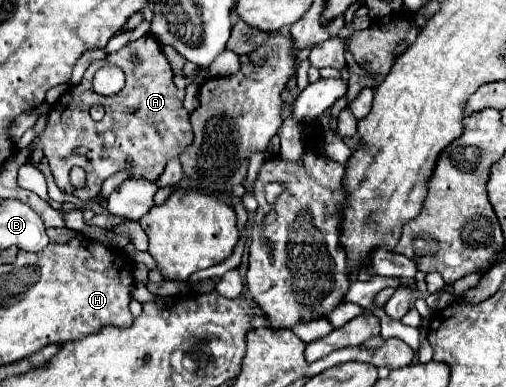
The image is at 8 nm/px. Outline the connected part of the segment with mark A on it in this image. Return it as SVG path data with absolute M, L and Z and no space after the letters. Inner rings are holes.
M146 34L122 50L108 54L104 60L90 64L86 74L96 74L104 64L116 64L126 74L126 86L116 96L96 96L92 92L92 80L84 78L78 86L72 86L68 92L60 96L60 100L52 106L48 114L48 124L44 134L32 148L44 148L44 156L48 158L52 176L60 190L66 194L74 194L82 202L90 202L102 188L102 182L126 168L126 158L132 158L132 176L156 180L166 162L178 158L184 148L192 142L192 126L190 114L184 110L184 90L176 88L172 82L172 68L164 58L160 44L154 36ZM132 54L138 54L140 62L132 62ZM102 104L106 114L100 122L90 118L90 106ZM78 148L86 148L86 154L76 152ZM80 166L86 172L86 186L72 188L70 184L70 168Z

